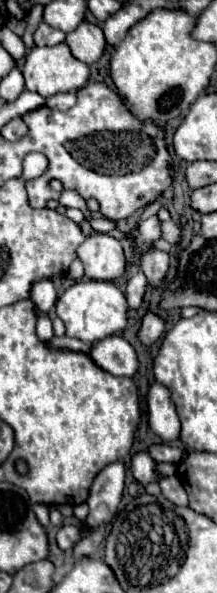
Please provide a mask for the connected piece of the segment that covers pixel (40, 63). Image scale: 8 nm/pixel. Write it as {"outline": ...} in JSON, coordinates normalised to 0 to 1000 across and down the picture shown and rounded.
{"outline":[[[290,71],[290,74],[263,74],[263,78],[207,78],[207,81],[180,81],[161,78],[134,94],[115,98],[115,111],[106,111],[106,128],[115,128],[115,148],[134,155],[171,155],[207,165],[244,162],[244,159],[272,159],[272,155],[346,155],[364,152],[373,145],[401,142],[410,135],[410,111],[392,105],[364,105],[318,78]]]}

